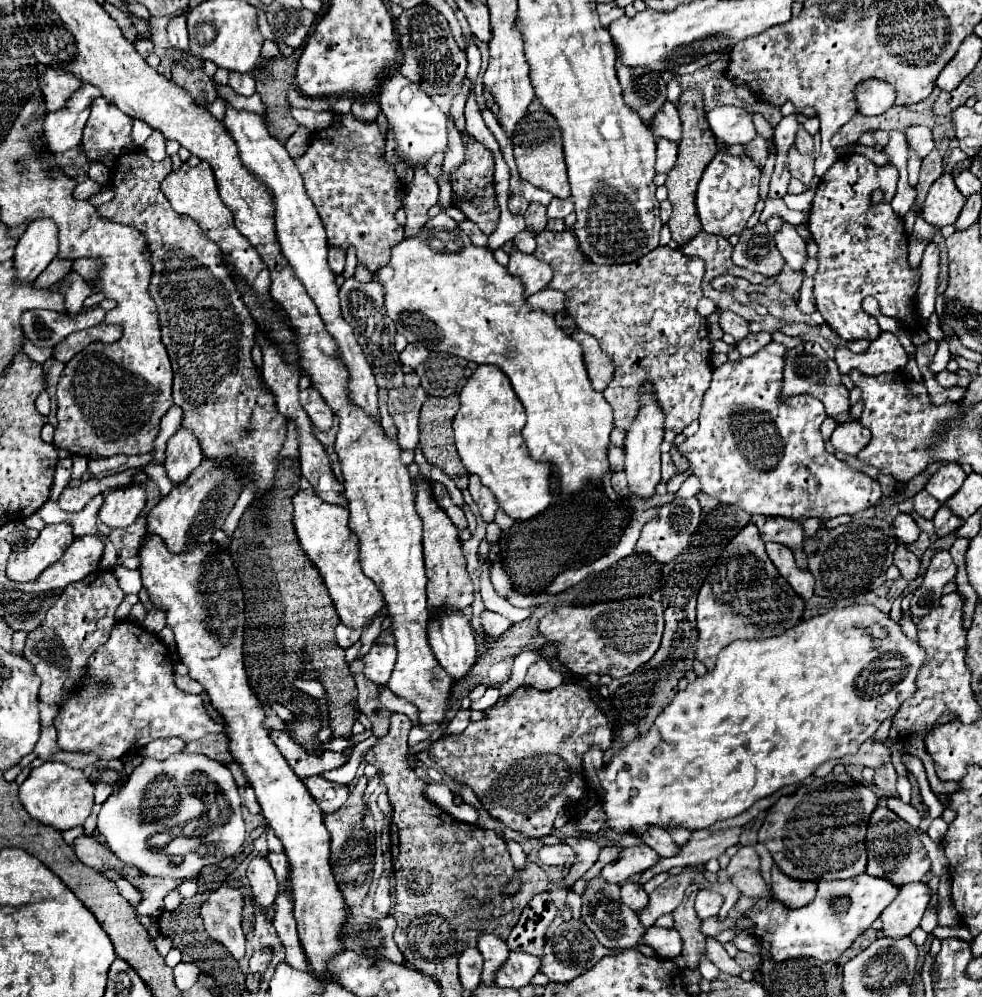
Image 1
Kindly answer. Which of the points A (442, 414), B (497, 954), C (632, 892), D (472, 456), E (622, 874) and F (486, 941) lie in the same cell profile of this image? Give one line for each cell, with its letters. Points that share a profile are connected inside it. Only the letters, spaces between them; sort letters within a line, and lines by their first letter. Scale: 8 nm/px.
A
B F
C
D
E

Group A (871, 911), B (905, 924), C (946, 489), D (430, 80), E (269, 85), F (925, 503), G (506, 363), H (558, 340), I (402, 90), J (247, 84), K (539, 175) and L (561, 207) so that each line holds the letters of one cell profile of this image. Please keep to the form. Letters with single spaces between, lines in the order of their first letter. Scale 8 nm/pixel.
A
B
C
D
E
F
G H
I
J
K
L

